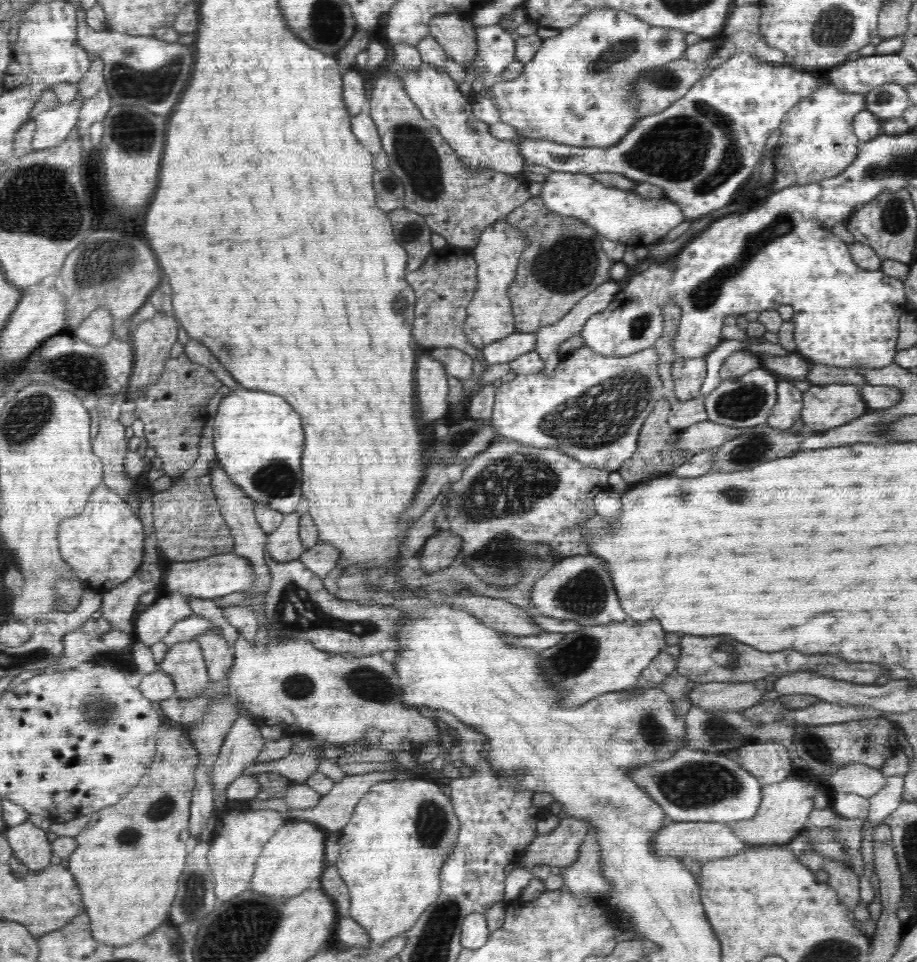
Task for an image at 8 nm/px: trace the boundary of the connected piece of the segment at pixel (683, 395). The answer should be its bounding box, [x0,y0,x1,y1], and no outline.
[673,357,707,401]

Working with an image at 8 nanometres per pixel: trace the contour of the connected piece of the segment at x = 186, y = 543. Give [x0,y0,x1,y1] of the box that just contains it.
[153,472,234,563]

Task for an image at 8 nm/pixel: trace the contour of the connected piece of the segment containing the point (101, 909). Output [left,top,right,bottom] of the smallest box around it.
[65,725,199,946]

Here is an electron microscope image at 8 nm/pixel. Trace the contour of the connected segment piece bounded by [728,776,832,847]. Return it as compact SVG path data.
M790 776L782 782L763 785L761 803L755 817L730 823L733 833L746 847L786 845L808 827L808 814L814 808L813 799L832 789L828 784L814 783L810 778Z

